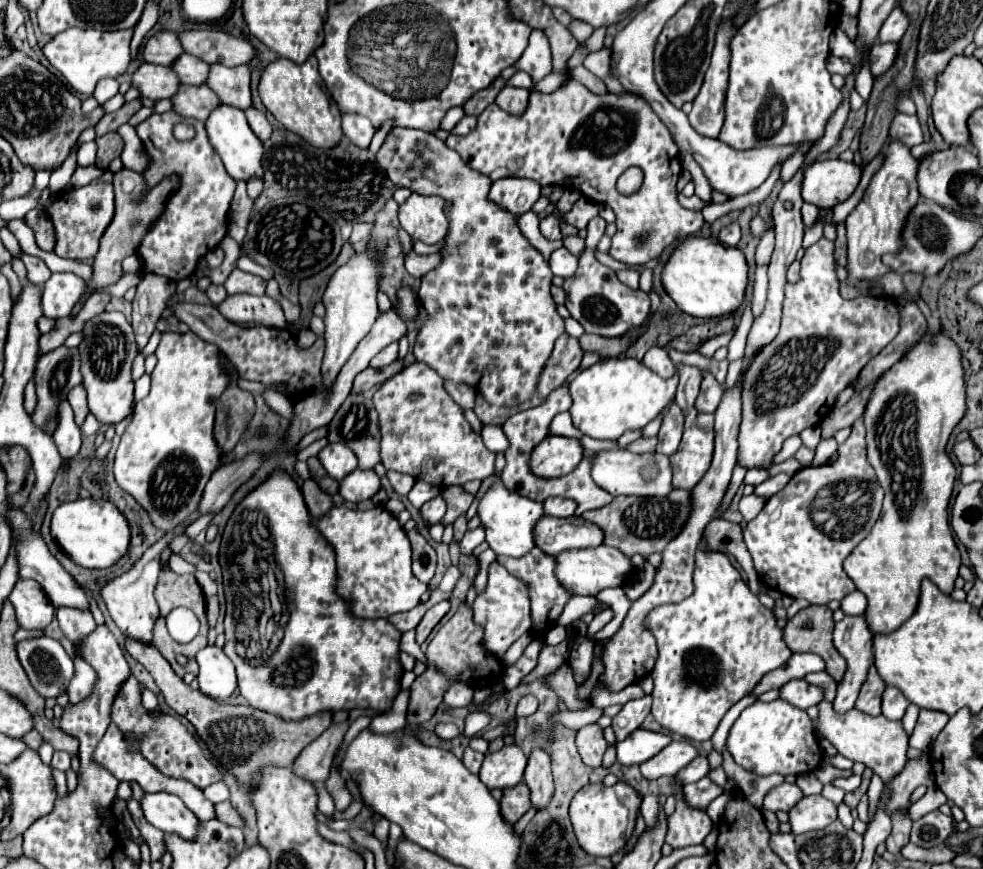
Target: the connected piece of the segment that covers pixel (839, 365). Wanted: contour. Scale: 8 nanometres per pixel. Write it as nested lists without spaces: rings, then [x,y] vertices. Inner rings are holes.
[[[820,239],[816,245],[812,245],[810,249],[806,249],[804,253],[804,259],[802,259],[802,281],[796,283],[796,285],[786,285],[786,299],[784,299],[784,307],[782,307],[782,327],[780,327],[780,333],[776,335],[772,347],[766,347],[766,351],[760,351],[760,359],[756,359],[756,363],[752,363],[752,367],[748,367],[748,375],[744,375],[744,407],[742,407],[742,425],[740,425],[740,435],[738,435],[738,441],[740,441],[740,449],[738,449],[738,461],[744,463],[744,467],[752,469],[752,467],[768,467],[764,463],[770,463],[772,457],[782,449],[782,443],[792,437],[792,435],[798,435],[802,429],[806,427],[812,427],[812,425],[820,425],[824,421],[824,417],[830,413],[830,409],[834,407],[834,401],[838,397],[840,391],[844,391],[852,379],[866,367],[866,363],[878,355],[900,331],[900,309],[898,309],[898,303],[894,297],[886,297],[886,295],[880,295],[880,297],[866,297],[866,303],[852,303],[852,301],[846,301],[842,299],[839,293],[839,280],[836,277],[836,271],[834,271],[834,243],[828,241],[828,239]]]

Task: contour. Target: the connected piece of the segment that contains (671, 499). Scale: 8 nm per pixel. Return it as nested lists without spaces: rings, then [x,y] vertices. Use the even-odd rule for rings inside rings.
[[[674,489],[664,497],[614,497],[608,507],[588,511],[582,515],[584,521],[598,525],[604,531],[604,545],[620,549],[626,557],[640,553],[644,559],[652,553],[662,553],[666,545],[682,531],[692,513],[690,491]]]

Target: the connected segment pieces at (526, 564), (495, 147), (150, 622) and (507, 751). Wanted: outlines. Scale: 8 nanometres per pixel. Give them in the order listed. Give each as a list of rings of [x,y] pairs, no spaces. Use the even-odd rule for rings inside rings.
[[[538,547],[532,549],[532,553],[524,555],[524,557],[506,557],[498,556],[497,561],[504,565],[514,577],[522,579],[524,583],[528,583],[529,587],[529,597],[531,600],[531,615],[533,621],[532,631],[540,637],[544,637],[544,633],[548,633],[550,627],[556,625],[560,613],[562,613],[562,607],[566,605],[566,601],[570,599],[568,591],[564,591],[564,587],[560,587],[560,583],[556,583],[556,577],[554,577],[554,559],[546,553],[542,553]]]
[[[570,79],[550,95],[530,93],[528,107],[522,115],[506,113],[496,103],[490,103],[478,115],[478,125],[472,133],[464,137],[448,135],[446,145],[454,149],[464,159],[466,165],[490,177],[492,181],[502,177],[526,177],[526,179],[538,181],[540,185],[574,183],[574,189],[578,189],[584,197],[592,199],[594,203],[604,203],[612,207],[616,213],[618,233],[612,237],[608,255],[624,265],[628,265],[628,261],[654,259],[664,247],[676,241],[682,241],[688,235],[694,235],[704,225],[704,217],[700,211],[684,209],[676,201],[676,181],[682,171],[680,159],[678,159],[680,157],[678,147],[672,141],[668,127],[664,127],[664,123],[646,103],[646,99],[636,93],[624,91],[622,95],[614,95],[614,93],[596,95],[588,91],[582,83]],[[628,167],[642,169],[644,183],[636,193],[622,195],[616,189],[616,181]]]
[[[176,529],[168,535],[164,535],[158,543],[154,543],[136,563],[130,571],[118,575],[116,579],[112,579],[110,583],[106,583],[106,587],[102,589],[102,597],[108,605],[108,611],[112,615],[112,619],[116,621],[116,625],[122,629],[122,633],[132,639],[132,641],[138,641],[138,643],[146,643],[146,645],[152,645],[152,629],[154,629],[154,623],[156,619],[160,617],[160,609],[158,609],[158,603],[154,599],[154,585],[156,585],[156,579],[158,579],[158,573],[160,573],[160,553],[162,549],[168,547],[168,543],[176,537],[176,535],[182,535],[182,529]]]
[[[504,745],[500,751],[486,753],[484,763],[480,767],[480,781],[488,787],[514,787],[522,781],[522,773],[526,767],[526,755],[518,745]]]

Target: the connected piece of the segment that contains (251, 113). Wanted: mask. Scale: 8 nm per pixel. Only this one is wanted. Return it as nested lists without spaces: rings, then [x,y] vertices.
[[[250,107],[250,109],[246,111],[246,117],[248,117],[248,123],[250,123],[252,131],[256,133],[256,137],[260,137],[262,141],[270,139],[270,135],[272,135],[272,125],[268,123],[268,119],[266,119],[266,115],[264,115],[262,111]]]

